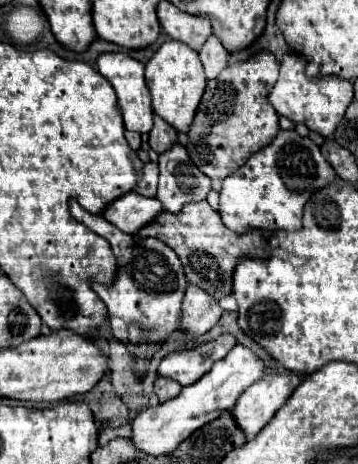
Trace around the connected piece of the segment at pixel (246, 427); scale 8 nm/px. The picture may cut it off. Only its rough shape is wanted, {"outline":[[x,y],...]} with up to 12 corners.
{"outline":[[266,373],[234,405],[246,435],[262,431],[292,395],[286,373]]}

